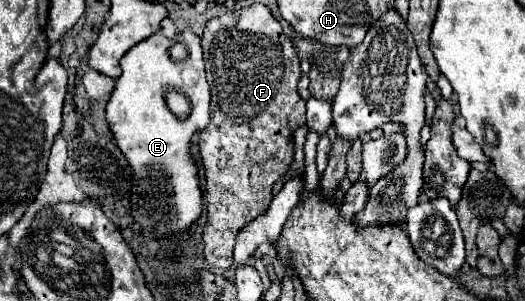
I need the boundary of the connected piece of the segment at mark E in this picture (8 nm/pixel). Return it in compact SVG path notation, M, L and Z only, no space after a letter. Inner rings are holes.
M182 30L174 38L164 38L160 32L138 42L120 60L122 74L116 80L112 96L106 104L106 120L114 136L114 144L126 156L132 168L130 214L142 232L152 232L154 240L166 244L174 236L190 230L202 214L202 188L198 168L190 156L190 138L208 126L210 120L210 86L204 74L200 38ZM174 42L184 42L188 58L172 62L168 48ZM166 90L178 90L192 102L192 112L186 120L178 120L166 106ZM160 172L160 174L148 174Z

